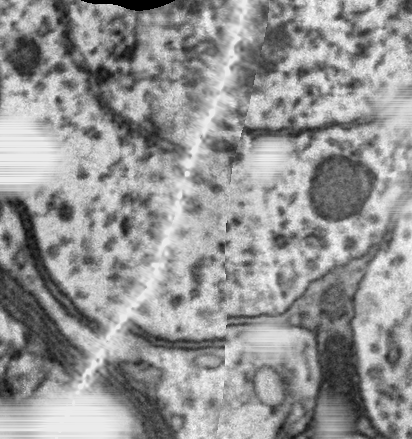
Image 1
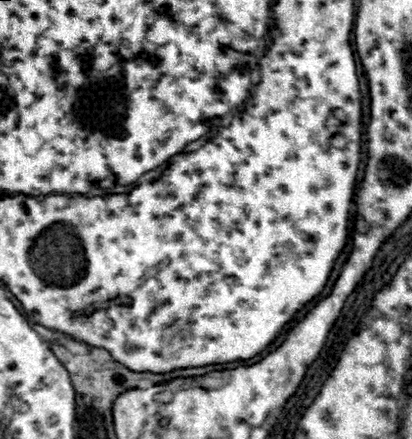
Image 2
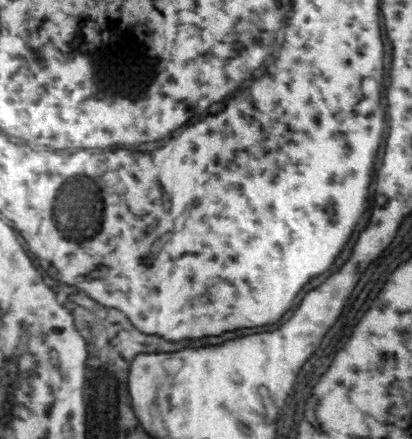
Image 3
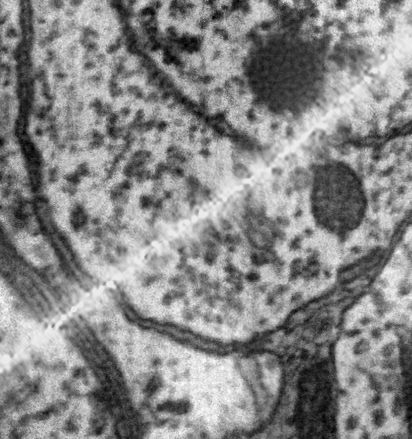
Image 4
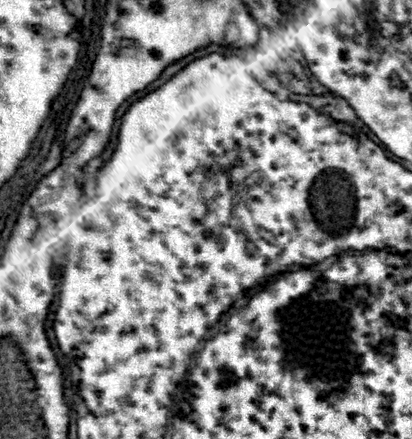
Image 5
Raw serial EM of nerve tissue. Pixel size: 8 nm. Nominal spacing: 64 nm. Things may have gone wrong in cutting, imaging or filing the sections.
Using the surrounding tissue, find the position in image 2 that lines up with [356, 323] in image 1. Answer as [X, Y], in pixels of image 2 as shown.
[69, 396]

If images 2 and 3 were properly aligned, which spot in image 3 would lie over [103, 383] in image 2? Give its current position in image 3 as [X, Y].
[118, 343]

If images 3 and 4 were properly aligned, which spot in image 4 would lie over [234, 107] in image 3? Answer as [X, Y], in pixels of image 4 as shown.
[172, 111]

